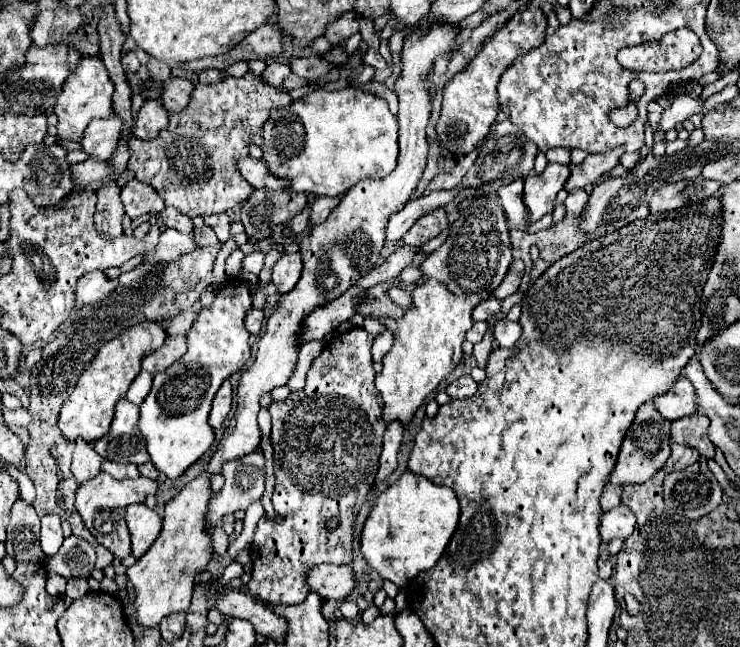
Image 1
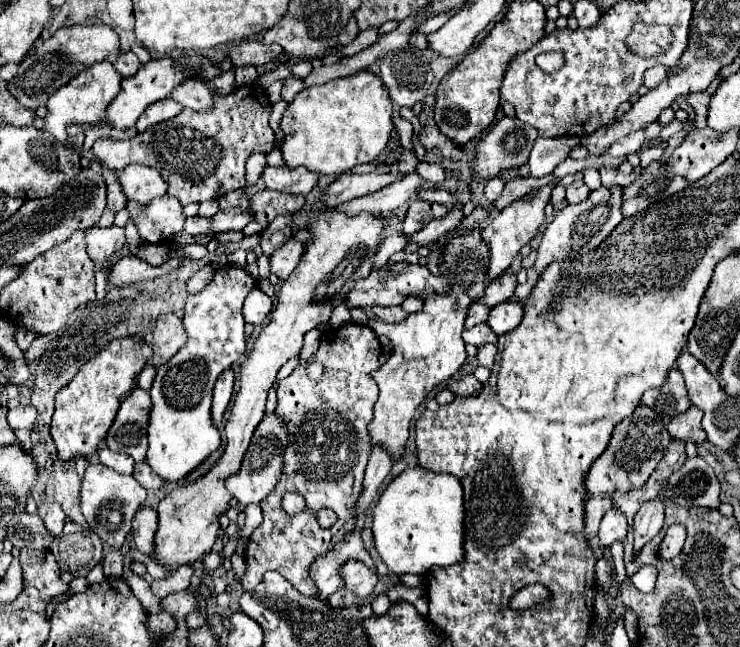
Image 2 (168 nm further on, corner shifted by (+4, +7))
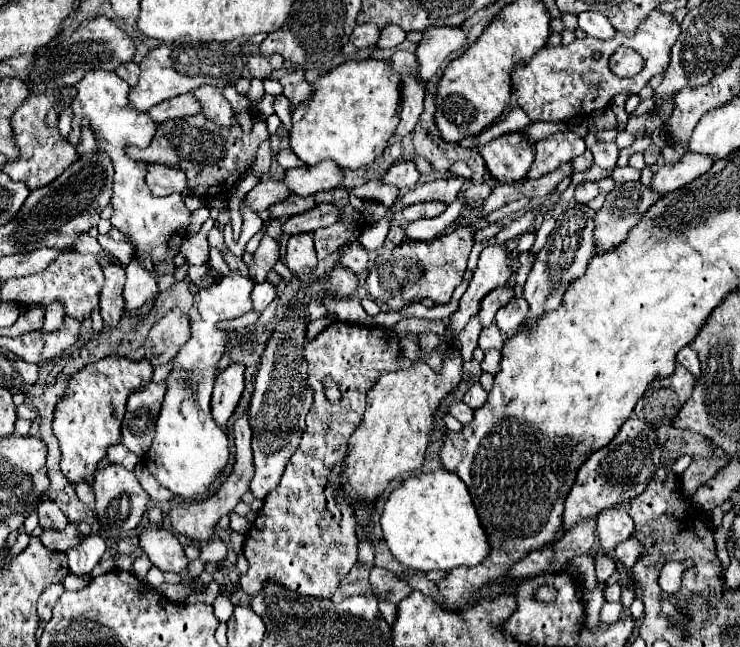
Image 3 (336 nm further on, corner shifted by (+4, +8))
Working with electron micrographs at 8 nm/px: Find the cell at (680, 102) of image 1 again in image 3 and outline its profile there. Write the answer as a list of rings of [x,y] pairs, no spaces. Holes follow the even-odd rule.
[[[604,141],[604,143],[596,143],[592,147],[594,153],[594,163],[602,169],[614,169],[616,167],[616,159],[618,159],[618,145],[616,141]]]

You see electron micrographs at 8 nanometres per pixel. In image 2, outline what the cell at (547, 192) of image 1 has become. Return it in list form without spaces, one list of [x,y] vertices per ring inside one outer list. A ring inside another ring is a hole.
[[[546,184],[538,190],[532,190],[530,200],[516,200],[512,204],[508,204],[504,210],[496,212],[494,220],[482,230],[484,240],[490,244],[490,266],[488,266],[488,278],[496,278],[502,272],[508,270],[510,262],[514,260],[514,256],[520,252],[520,248],[524,244],[528,244],[536,234],[540,224],[544,222],[544,206],[550,202],[550,194],[554,190],[554,184]]]

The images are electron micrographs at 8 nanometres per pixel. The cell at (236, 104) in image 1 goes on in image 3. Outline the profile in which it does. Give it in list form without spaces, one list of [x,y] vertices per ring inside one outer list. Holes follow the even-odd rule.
[[[204,115],[188,117],[188,119],[172,119],[158,127],[156,137],[146,149],[128,147],[126,153],[136,161],[146,163],[162,163],[168,167],[184,169],[188,175],[188,193],[208,199],[214,195],[222,195],[238,183],[246,171],[252,167],[256,159],[256,151],[260,143],[268,137],[266,121],[254,117],[254,127],[250,133],[244,133],[240,125],[234,127],[220,127],[214,121],[206,119]]]

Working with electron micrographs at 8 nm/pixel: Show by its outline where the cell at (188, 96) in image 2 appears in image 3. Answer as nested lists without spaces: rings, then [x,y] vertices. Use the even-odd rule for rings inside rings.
[[[204,85],[204,87],[196,89],[196,93],[192,93],[192,95],[196,95],[200,99],[204,115],[210,121],[216,121],[222,127],[232,127],[236,123],[234,121],[234,111],[232,111],[228,99],[222,95],[220,89]]]

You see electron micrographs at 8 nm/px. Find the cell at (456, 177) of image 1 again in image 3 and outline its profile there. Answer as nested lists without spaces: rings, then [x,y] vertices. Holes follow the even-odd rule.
[[[318,205],[316,209],[310,209],[308,213],[300,213],[284,221],[282,231],[286,235],[298,235],[306,231],[316,231],[318,227],[328,227],[336,221],[340,221],[340,213],[336,213],[334,205]]]

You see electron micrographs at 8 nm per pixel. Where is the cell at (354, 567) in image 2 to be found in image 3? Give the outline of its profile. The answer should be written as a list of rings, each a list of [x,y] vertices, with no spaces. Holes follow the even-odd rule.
[[[374,567],[370,573],[370,585],[372,585],[372,593],[378,599],[386,599],[392,605],[398,605],[402,599],[406,599],[412,593],[412,587],[406,585],[404,581],[400,581],[394,573]]]

